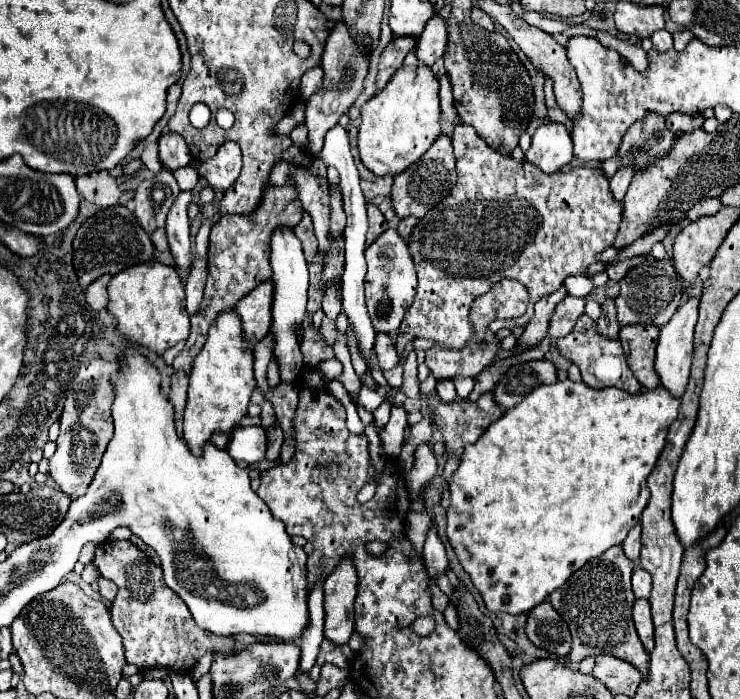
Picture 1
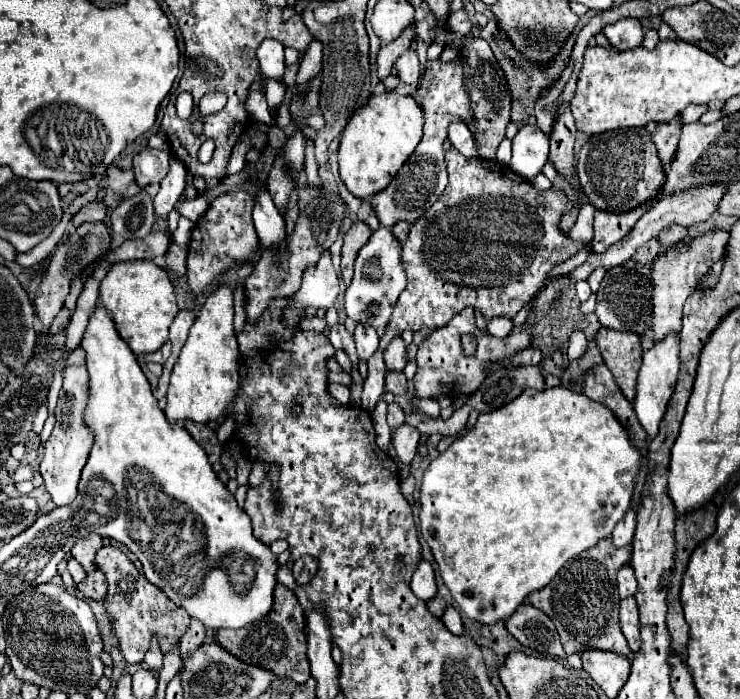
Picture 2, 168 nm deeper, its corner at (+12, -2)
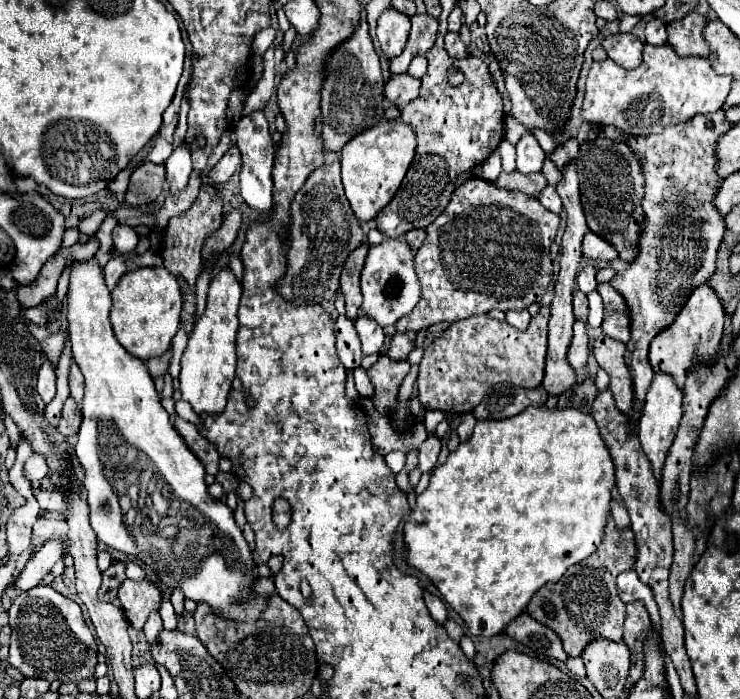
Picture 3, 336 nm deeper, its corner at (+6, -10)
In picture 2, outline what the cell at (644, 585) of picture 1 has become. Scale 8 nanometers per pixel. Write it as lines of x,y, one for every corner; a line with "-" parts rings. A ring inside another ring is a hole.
624,565
620,569
620,573
618,573
618,591
620,591
620,597
626,599
626,597
634,595
636,593
636,587
638,587
638,583
636,583
636,577
634,577
632,567
630,565

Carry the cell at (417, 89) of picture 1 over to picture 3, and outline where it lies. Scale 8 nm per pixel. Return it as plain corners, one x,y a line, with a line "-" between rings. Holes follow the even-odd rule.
384,119
382,123
378,123
378,127
362,131
362,135
356,135
350,143
342,147
340,163
344,193
358,221
368,223
390,203
408,171
408,165
414,157
414,147
416,139
412,129
400,119
398,121

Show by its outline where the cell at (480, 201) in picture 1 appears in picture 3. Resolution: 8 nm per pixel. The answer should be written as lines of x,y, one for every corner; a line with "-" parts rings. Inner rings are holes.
466,179
464,185
454,191
446,211
442,211
442,215
430,223
430,229
426,229
426,243
416,251
414,259
414,267
422,283
422,299
410,315
396,323
396,329
420,331
442,321
454,323
472,315
486,315
492,309
520,311
532,303
538,303
552,281
550,243
556,237
558,225
560,217
544,209
536,197
514,189
500,189
484,179

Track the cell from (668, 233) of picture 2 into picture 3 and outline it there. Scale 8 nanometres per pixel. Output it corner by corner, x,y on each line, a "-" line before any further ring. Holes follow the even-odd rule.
596,137
580,145
576,171
580,179
580,201
584,207
588,229
606,239
624,261
636,255
638,227
642,227
642,171
634,153
622,141

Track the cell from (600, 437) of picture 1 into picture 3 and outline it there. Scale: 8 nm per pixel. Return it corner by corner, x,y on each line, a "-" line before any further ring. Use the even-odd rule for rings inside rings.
528,407
522,415
502,419
502,421
478,421
472,435
462,441
456,451
452,451
446,463
438,465
432,471
430,485
416,497
416,507
412,515
404,523
404,561
424,573
440,591
444,601
464,619
470,635
480,637
494,637
504,631
504,627
516,619
532,595
550,581
558,581
566,569
590,553
594,553
602,541
602,531
608,517
608,503
610,503
610,487
614,485
614,463
610,459
610,451
602,443
598,435
598,427
590,415
582,415
574,409
546,409
546,407

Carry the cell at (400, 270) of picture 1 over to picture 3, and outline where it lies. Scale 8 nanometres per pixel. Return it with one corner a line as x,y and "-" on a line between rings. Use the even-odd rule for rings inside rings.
384,239
380,245
370,247
364,269
362,269
362,311
372,315
378,325
396,325
396,321
408,315
420,301
420,281
414,271
414,253
406,241

